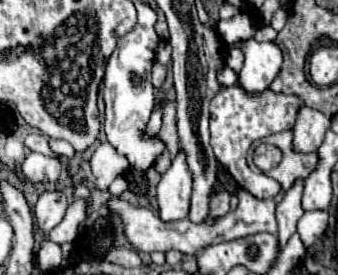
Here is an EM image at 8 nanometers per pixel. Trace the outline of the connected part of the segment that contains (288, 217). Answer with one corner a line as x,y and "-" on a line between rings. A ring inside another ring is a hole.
296,179
292,183
292,187
284,193
282,201
276,205
276,219
278,219
278,239
282,243
282,247
286,245
286,241
290,239
292,233
296,233
296,223
302,217
304,209
300,205
302,199
302,179

